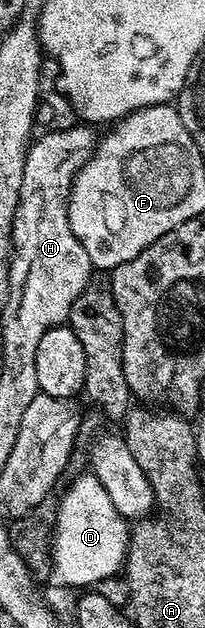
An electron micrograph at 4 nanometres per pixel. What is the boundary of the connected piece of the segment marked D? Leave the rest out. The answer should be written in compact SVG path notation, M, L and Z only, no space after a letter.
M93 474L77 475L72 481L73 484L59 497L56 527L51 538L52 567L55 579L61 585L84 590L115 577L123 569L130 528Z

